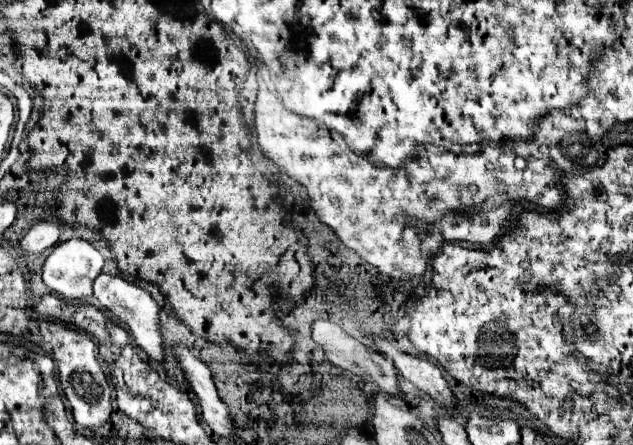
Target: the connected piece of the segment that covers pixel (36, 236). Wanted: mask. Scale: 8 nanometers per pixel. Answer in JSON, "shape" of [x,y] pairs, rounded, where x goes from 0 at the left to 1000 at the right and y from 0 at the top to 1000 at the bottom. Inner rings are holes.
{"shape":[[[65,494],[33,535],[30,557],[43,575],[62,575],[74,557],[87,553],[90,539],[93,539],[93,499],[90,494]]]}

